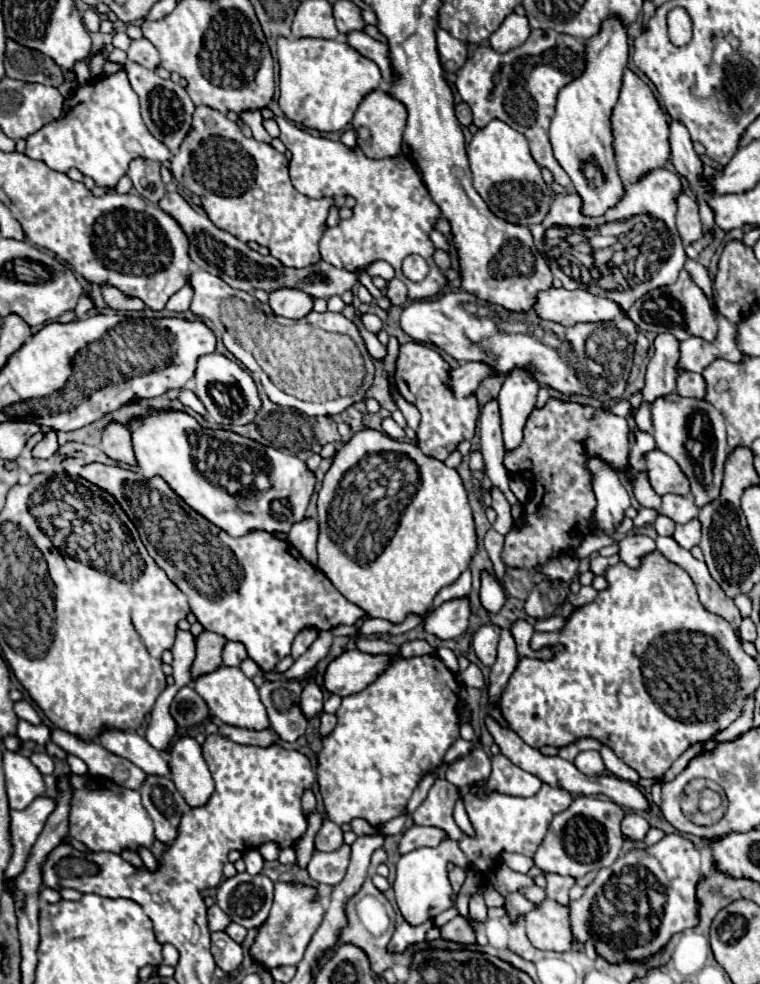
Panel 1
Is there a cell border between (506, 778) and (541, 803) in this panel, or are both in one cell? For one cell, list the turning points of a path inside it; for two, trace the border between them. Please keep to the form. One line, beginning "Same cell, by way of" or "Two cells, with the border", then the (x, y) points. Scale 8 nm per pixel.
Two cells, with the border (470, 792), (479, 797), (479, 799), (486, 798), (488, 794), (494, 792), (513, 797), (527, 798), (536, 795), (544, 784)

